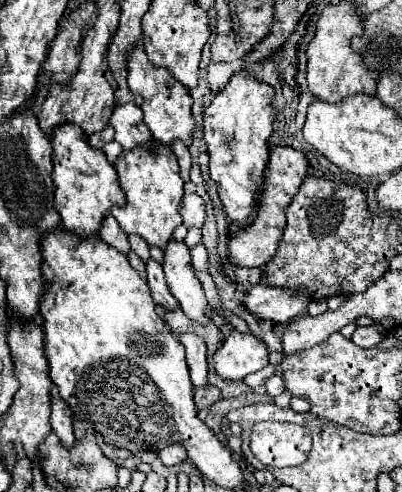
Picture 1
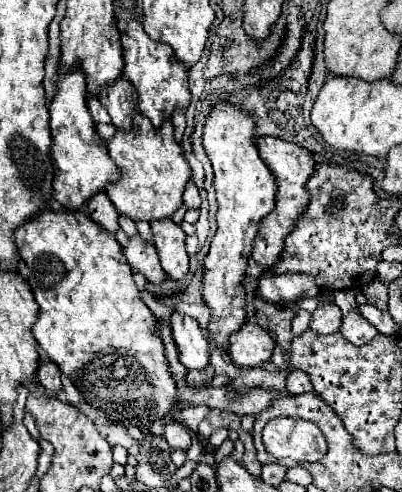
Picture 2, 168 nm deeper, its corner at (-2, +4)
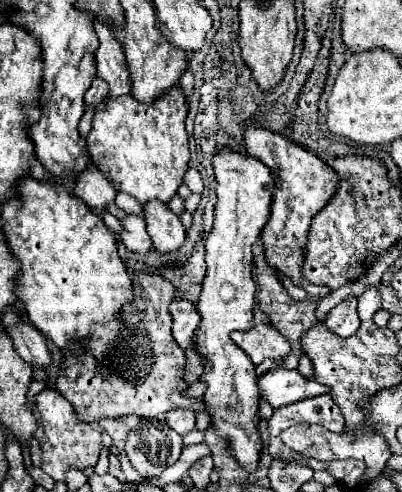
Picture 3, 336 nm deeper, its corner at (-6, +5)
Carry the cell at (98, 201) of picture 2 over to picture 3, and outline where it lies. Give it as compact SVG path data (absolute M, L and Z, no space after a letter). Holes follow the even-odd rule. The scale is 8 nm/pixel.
M90 165L80 175L80 179L76 181L74 193L90 209L100 209L100 211L104 211L114 201L114 197L116 197L116 191L114 191L112 183L94 165Z

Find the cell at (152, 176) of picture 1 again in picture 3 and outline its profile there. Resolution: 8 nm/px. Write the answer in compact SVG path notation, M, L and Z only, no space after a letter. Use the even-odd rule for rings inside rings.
M172 87L152 105L142 105L132 95L106 99L106 109L94 115L94 125L88 141L94 165L108 175L116 191L132 195L138 203L146 205L152 199L170 203L182 185L182 177L188 171L190 149L184 119L188 115L186 97L180 87Z

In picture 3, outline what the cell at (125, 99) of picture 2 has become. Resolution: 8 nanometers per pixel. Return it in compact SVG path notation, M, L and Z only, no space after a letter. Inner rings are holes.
M96 21L94 29L100 39L100 47L94 53L98 77L108 83L110 97L116 99L120 95L128 95L132 85L130 85L130 73L124 61L124 51L120 49L120 43L112 37L112 31L106 25Z

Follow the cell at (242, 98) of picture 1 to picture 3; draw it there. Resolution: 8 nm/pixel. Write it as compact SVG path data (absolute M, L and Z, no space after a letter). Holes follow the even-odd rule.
M222 147L212 159L216 177L216 219L206 241L206 277L198 301L202 317L196 329L196 349L210 365L204 365L202 381L208 385L204 399L216 431L230 441L236 461L252 471L260 455L258 437L258 385L250 357L232 343L232 331L248 331L254 327L254 281L252 281L252 247L270 217L274 173L256 157L242 155L230 147Z

